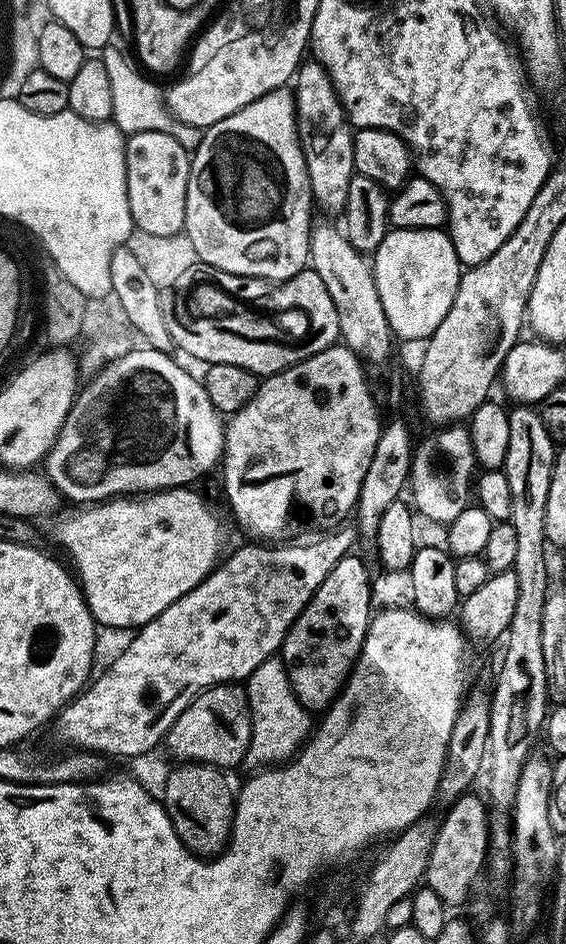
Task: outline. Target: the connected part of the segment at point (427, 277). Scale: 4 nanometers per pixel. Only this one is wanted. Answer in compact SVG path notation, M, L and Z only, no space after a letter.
M392 228L386 232L381 244L374 251L374 258L376 261L371 261L371 270L376 278L378 298L381 299L386 322L389 323L393 337L401 341L427 341L434 334L434 330L442 326L442 318L446 318L454 302L462 275L462 265L454 254L454 246L447 231L440 228Z

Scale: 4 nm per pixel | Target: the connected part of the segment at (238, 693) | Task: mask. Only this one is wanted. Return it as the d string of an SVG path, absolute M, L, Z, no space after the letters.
M232 682L216 684L194 697L174 726L170 726L166 737L168 752L176 762L213 764L221 770L228 770L231 764L243 761L251 741L252 711L248 708L248 694Z

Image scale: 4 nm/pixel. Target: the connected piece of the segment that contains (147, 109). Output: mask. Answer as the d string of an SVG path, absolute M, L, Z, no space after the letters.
M115 46L103 49L102 59L106 74L110 74L110 94L114 94L112 120L117 128L125 134L143 132L145 134L163 134L165 137L178 138L182 147L194 150L200 145L201 129L176 119L166 103L165 93L135 63L131 64Z

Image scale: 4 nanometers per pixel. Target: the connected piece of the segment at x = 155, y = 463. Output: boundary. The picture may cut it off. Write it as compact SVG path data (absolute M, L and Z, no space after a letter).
M149 346L133 347L129 351L125 351L124 356L115 360L107 361L101 367L101 372L89 382L88 385L79 389L78 395L72 401L72 408L76 412L80 412L80 408L92 408L92 412L100 412L100 408L108 408L108 412L116 412L116 416L112 416L112 428L120 428L120 424L124 424L124 420L120 420L120 408L124 408L124 412L128 412L128 428L132 428L132 432L128 432L128 436L124 436L124 432L108 432L108 440L112 440L112 444L108 444L108 448L104 448L104 440L100 440L100 448L84 448L84 456L80 456L80 444L72 444L72 436L68 436L68 432L59 432L56 441L52 444L52 449L46 457L46 464L56 464L56 468L60 468L60 464L72 464L72 472L68 472L68 476L51 476L50 479L57 493L61 497L69 496L72 500L88 500L84 502L104 502L109 498L120 498L125 494L151 494L159 492L165 488L182 488L191 485L192 479L203 470L207 464L221 463L224 455L224 430L225 421L222 419L221 413L210 402L210 398L206 394L203 383L199 379L196 380L190 373L186 372L180 365L175 364L173 357L166 353L160 353L158 350Z

